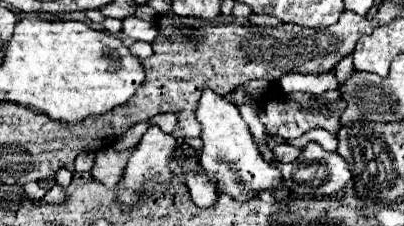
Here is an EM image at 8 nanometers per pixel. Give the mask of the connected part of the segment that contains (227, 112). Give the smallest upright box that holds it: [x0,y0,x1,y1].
[195,90,283,202]

